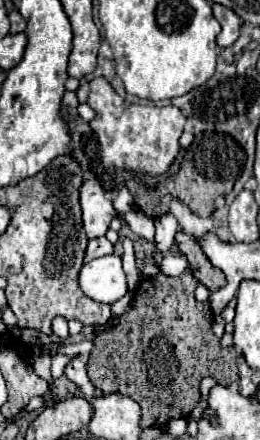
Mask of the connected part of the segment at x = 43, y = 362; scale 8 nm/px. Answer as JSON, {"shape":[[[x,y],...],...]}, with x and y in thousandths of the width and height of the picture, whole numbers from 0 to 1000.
{"shape":[[[154,809],[138,823],[127,825],[131,845],[169,864],[185,864],[196,880],[208,861],[192,859],[192,809]]]}

